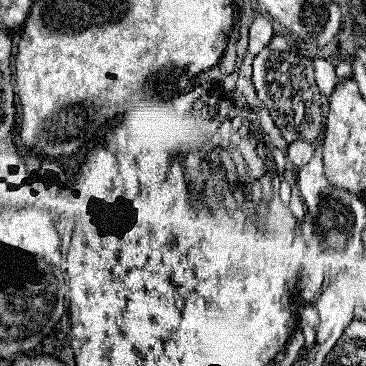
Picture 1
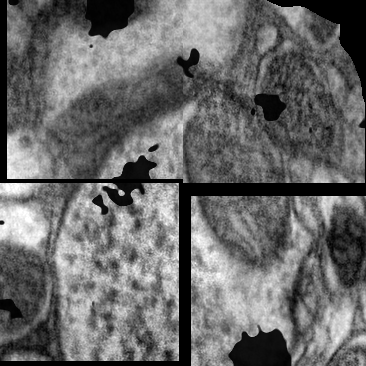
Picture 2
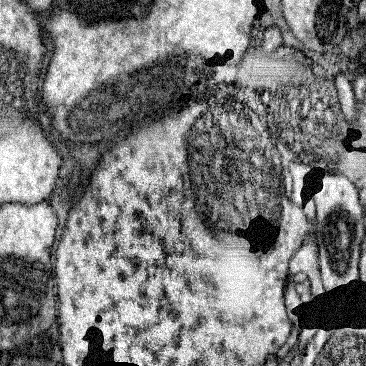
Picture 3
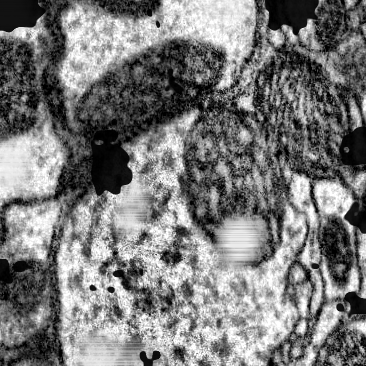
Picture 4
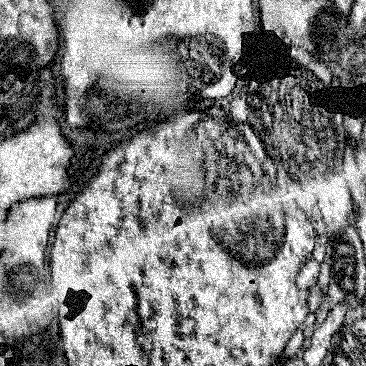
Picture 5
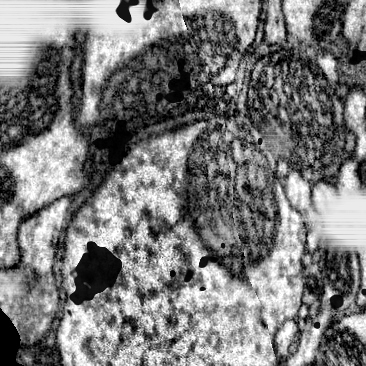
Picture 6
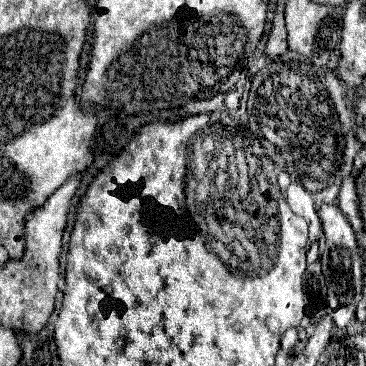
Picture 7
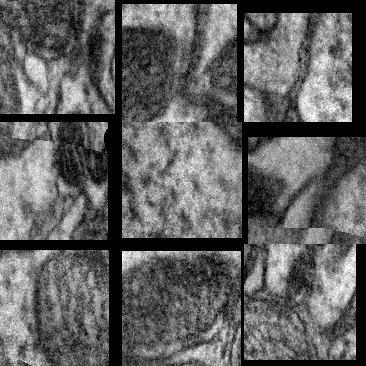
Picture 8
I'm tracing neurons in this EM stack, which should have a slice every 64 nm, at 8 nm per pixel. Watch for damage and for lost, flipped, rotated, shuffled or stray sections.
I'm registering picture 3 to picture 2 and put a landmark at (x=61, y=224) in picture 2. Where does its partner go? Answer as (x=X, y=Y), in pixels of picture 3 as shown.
(x=66, y=230)

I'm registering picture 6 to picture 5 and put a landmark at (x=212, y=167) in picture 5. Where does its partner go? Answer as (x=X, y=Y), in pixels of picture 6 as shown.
(x=219, y=174)

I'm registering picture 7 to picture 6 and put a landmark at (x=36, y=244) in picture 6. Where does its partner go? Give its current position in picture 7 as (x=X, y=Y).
(x=34, y=235)

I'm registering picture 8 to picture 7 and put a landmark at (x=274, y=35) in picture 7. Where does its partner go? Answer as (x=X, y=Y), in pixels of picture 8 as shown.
(x=251, y=271)

